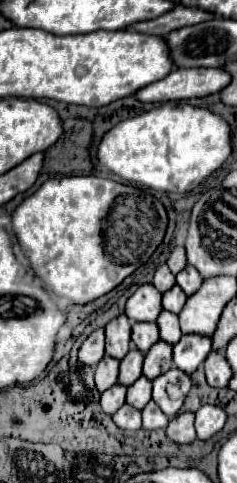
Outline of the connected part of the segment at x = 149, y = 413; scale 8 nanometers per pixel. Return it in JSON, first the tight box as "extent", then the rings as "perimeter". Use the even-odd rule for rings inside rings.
{"extent":[143,400,169,430],"perimeter":[[[151,400],[143,410],[143,428],[157,430],[157,428],[167,428],[167,424],[169,424],[169,418],[165,414],[161,414],[159,406]]]}

